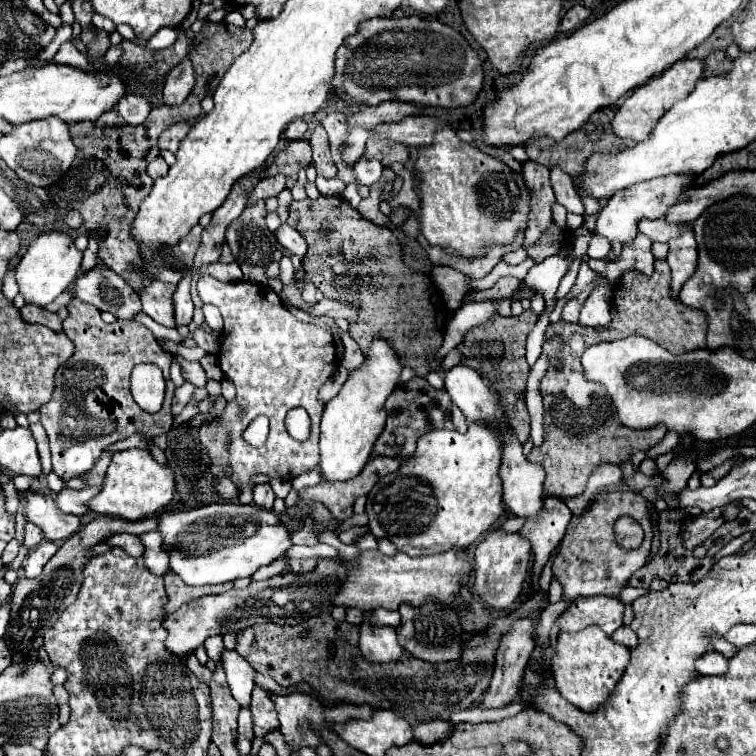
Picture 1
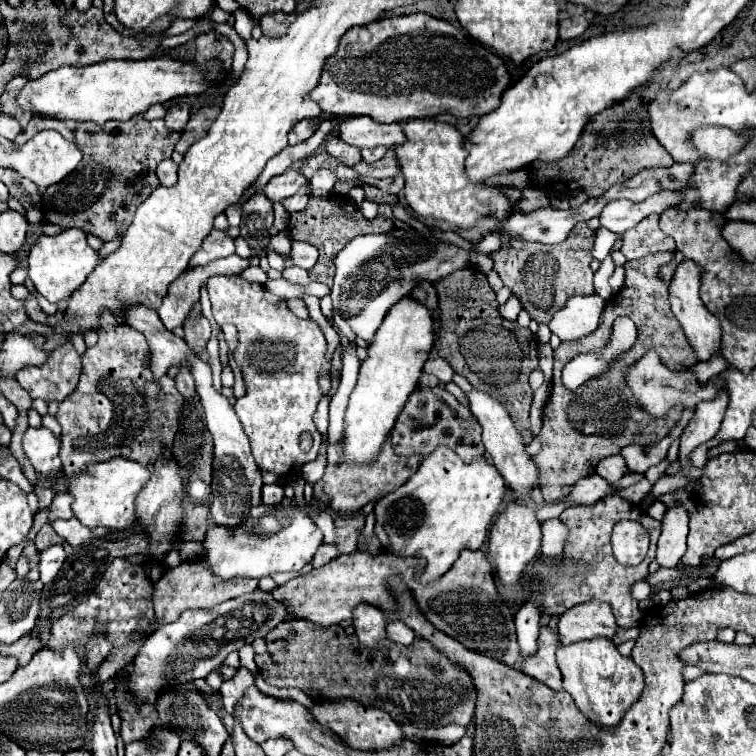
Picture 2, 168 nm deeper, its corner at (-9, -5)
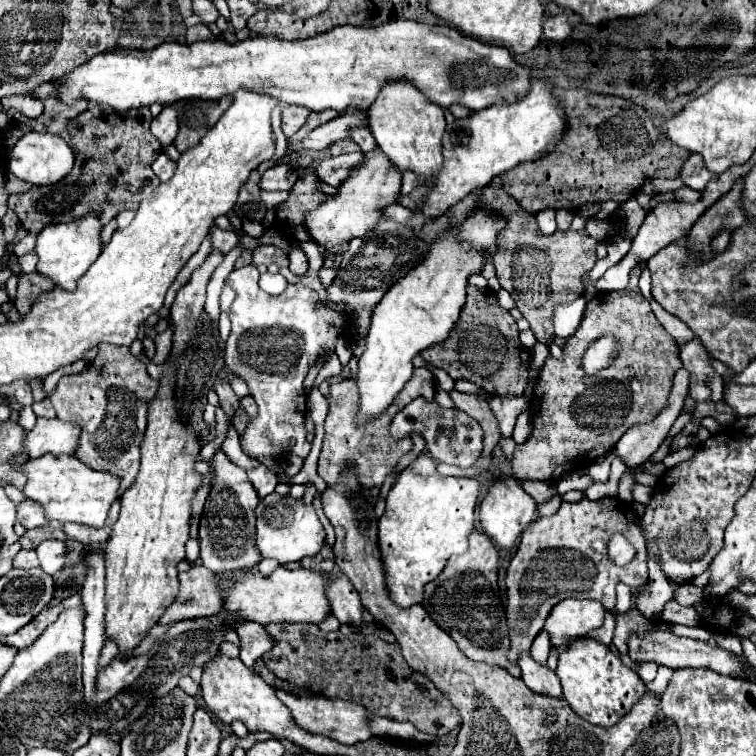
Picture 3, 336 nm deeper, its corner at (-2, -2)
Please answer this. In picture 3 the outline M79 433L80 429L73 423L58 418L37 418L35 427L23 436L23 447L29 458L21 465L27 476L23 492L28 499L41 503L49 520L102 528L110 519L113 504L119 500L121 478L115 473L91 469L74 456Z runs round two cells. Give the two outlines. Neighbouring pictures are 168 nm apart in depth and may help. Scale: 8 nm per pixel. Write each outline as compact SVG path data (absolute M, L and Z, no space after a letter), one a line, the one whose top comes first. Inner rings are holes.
M37 418L35 427L25 432L23 447L29 460L48 453L56 457L74 455L78 446L80 429L73 423L54 419Z
M52 453L42 455L21 465L21 471L27 476L24 495L41 503L46 518L62 524L72 522L102 528L110 519L113 504L119 500L121 478L118 474L91 469L71 454L58 457Z

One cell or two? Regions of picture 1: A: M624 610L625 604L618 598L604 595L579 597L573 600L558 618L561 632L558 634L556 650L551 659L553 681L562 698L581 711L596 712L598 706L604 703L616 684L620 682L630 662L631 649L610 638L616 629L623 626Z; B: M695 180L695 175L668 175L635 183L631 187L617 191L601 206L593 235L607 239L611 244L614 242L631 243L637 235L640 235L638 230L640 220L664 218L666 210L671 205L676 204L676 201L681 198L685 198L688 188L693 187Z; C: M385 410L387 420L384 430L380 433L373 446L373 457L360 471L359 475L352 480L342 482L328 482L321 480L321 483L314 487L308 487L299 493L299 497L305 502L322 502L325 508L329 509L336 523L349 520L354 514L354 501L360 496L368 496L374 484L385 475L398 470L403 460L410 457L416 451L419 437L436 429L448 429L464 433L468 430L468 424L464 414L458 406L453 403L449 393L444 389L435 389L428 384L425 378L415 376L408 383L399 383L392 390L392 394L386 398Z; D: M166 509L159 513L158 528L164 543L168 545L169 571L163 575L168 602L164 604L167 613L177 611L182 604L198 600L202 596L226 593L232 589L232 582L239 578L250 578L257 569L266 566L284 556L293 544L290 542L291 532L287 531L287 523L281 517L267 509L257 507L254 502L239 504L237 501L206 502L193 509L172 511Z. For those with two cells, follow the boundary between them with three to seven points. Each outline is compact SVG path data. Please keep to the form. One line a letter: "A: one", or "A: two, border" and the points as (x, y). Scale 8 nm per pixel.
A: two, border (561, 632), (574, 632), (587, 626), (596, 625), (609, 636)
B: one
C: two, border (374, 455), (380, 454), (395, 457), (401, 461)
D: two, border (169, 570), (171, 569), (187, 584), (191, 585), (231, 582)

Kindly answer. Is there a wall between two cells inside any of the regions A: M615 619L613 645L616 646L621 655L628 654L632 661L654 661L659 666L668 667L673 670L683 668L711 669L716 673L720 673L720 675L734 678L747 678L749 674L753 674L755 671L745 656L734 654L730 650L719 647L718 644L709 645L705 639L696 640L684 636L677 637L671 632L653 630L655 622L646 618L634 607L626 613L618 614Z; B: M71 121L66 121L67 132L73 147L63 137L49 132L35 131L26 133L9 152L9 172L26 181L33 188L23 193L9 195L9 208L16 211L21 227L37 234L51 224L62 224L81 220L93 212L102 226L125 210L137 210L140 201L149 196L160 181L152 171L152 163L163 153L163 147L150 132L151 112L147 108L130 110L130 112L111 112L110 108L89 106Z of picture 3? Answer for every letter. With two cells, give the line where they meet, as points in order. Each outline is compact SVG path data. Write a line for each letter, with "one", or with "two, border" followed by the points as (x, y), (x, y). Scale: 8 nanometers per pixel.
A: two, border (652, 630), (641, 634), (633, 632), (626, 641), (627, 653)
B: two, border (73, 146), (74, 161), (69, 171), (56, 182), (36, 185), (34, 187)

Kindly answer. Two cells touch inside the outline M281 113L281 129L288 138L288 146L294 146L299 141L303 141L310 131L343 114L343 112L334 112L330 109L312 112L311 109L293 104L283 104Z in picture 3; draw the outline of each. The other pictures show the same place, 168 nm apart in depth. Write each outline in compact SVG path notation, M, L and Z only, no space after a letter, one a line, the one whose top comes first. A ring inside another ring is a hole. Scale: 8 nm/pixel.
M283 104L281 106L281 113L281 129L284 135L290 138L306 124L306 120L308 120L308 116L312 113L312 110L301 105Z
M325 109L325 111L321 112L312 112L310 116L308 116L308 120L306 120L306 124L304 124L294 136L287 139L288 146L294 146L299 141L303 141L303 139L313 131L314 129L320 127L320 125L326 124L327 121L331 121L335 119L335 117L339 117L343 112L334 112L330 109Z

